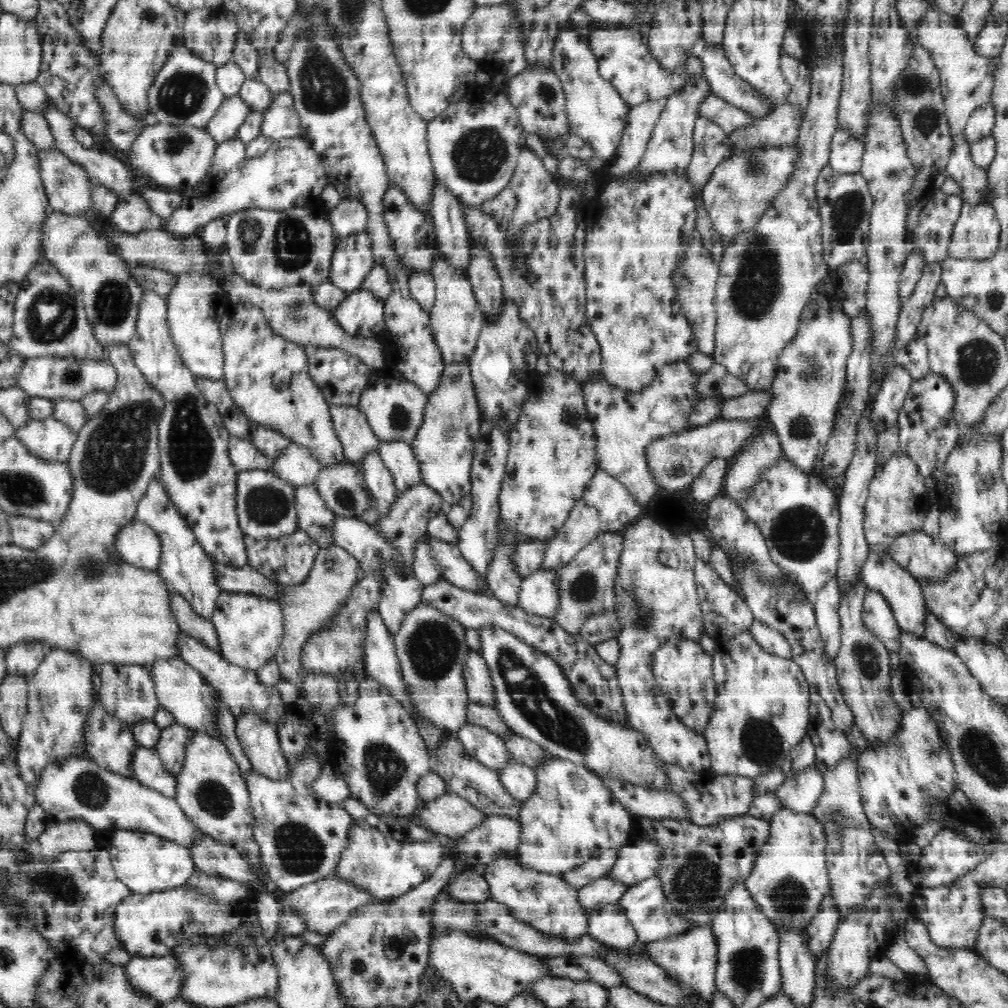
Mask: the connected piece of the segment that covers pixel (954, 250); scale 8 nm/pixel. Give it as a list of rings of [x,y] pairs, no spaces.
[[[962,202],[959,220],[951,235],[948,257],[986,261],[998,251],[1000,236],[1001,226],[990,202]]]

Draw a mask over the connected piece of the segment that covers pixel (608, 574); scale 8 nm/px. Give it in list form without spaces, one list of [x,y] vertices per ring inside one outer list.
[[[616,532],[599,534],[562,568],[557,569],[557,593],[560,602],[553,621],[569,637],[582,638],[583,627],[592,617],[606,616],[616,603],[616,576],[622,549],[622,536]]]

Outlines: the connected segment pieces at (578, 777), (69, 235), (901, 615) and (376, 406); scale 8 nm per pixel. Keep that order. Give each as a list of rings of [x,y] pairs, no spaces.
[[[546,755],[535,768],[536,790],[521,806],[517,819],[521,828],[520,844],[516,850],[518,865],[537,873],[564,874],[587,865],[603,849],[619,849],[631,841],[634,820],[618,802],[613,792],[605,786],[602,779],[586,767],[564,758]]]
[[[49,211],[41,227],[41,250],[49,264],[69,282],[79,298],[84,303],[88,321],[92,324],[94,335],[103,347],[106,344],[127,345],[136,332],[136,323],[139,315],[142,294],[145,291],[137,284],[133,276],[134,266],[125,264],[112,249],[108,241],[94,229],[92,222],[84,215],[71,215],[60,211]]]
[[[869,549],[868,560],[862,566],[861,576],[868,591],[878,591],[878,594],[884,595],[890,609],[894,611],[896,623],[898,623],[902,633],[925,638],[929,610],[927,610],[921,586],[909,575],[907,570],[902,569],[892,560],[890,551],[886,556],[881,556],[880,552],[872,553],[871,549]]]
[[[385,372],[376,384],[370,384],[362,391],[358,410],[365,416],[365,420],[372,427],[376,438],[381,441],[404,441],[411,444],[424,420],[424,409],[429,394],[422,391],[412,382],[405,380],[399,374]]]

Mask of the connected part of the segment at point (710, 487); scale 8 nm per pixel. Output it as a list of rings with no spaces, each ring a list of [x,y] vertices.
[[[714,458],[702,469],[698,478],[690,486],[692,500],[710,504],[724,490],[724,477],[728,470],[728,460]]]

